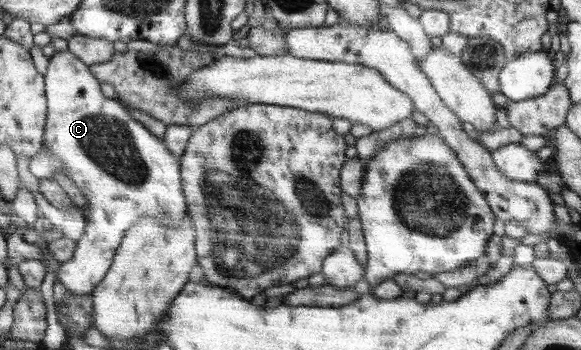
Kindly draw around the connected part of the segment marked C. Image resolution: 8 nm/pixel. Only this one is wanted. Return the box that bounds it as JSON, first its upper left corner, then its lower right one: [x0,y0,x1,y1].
[42,50,189,295]

